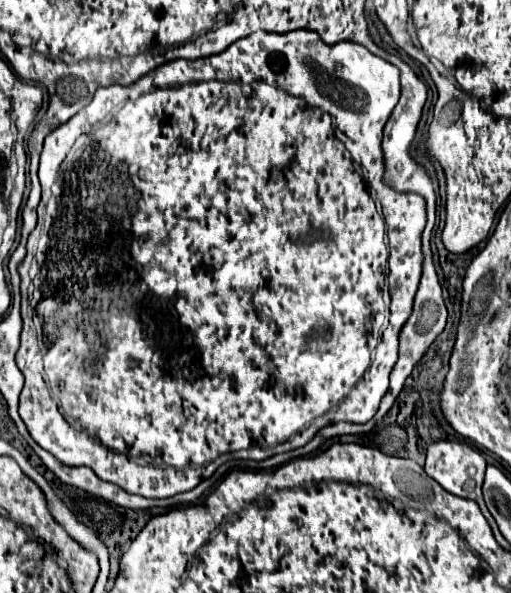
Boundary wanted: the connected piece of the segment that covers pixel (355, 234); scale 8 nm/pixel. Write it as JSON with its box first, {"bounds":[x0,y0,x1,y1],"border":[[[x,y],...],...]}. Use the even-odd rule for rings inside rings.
{"bounds":[17,30,427,498],"border":[[[293,30],[293,32],[287,32],[287,34],[255,32],[255,34],[245,36],[245,38],[231,44],[221,54],[199,58],[199,60],[173,60],[173,62],[167,62],[167,64],[159,66],[157,70],[153,70],[151,74],[143,76],[141,80],[137,80],[131,86],[113,84],[113,86],[107,86],[107,88],[99,88],[95,92],[95,96],[93,96],[89,106],[85,106],[81,112],[77,112],[75,118],[71,118],[71,122],[65,122],[63,126],[55,128],[45,138],[45,146],[43,146],[43,152],[40,154],[38,169],[38,177],[42,189],[40,201],[49,201],[50,197],[53,196],[53,210],[49,212],[49,228],[45,228],[45,232],[33,231],[29,235],[26,245],[26,257],[18,268],[22,281],[26,281],[21,282],[23,283],[21,284],[23,332],[21,332],[21,346],[17,350],[17,366],[19,366],[19,370],[25,376],[25,386],[23,386],[23,392],[21,392],[19,397],[19,415],[23,418],[31,438],[41,448],[51,452],[65,466],[87,466],[101,480],[117,484],[117,486],[121,486],[123,490],[127,490],[131,494],[139,494],[139,496],[145,496],[145,498],[169,498],[169,496],[193,490],[201,482],[201,466],[205,466],[209,462],[212,462],[212,464],[209,467],[204,467],[203,479],[209,478],[214,473],[216,466],[231,459],[233,456],[238,459],[265,460],[273,456],[273,454],[289,452],[290,450],[305,446],[327,424],[341,422],[341,420],[363,424],[363,422],[371,420],[375,416],[377,408],[379,408],[379,402],[381,402],[383,394],[389,388],[389,374],[391,374],[391,370],[393,370],[393,366],[395,366],[395,362],[399,358],[399,330],[403,328],[403,324],[411,316],[411,306],[413,306],[413,298],[415,298],[415,292],[417,292],[417,286],[419,286],[419,278],[421,278],[421,268],[423,268],[421,234],[423,234],[423,228],[425,228],[425,222],[427,222],[427,206],[425,206],[425,198],[423,196],[413,194],[413,192],[399,192],[399,190],[395,190],[395,188],[391,188],[391,186],[387,186],[383,182],[383,168],[385,168],[385,158],[383,158],[383,152],[381,152],[383,126],[387,124],[393,108],[397,106],[399,94],[401,94],[399,68],[389,64],[387,60],[371,54],[363,44],[357,44],[357,42],[337,42],[333,46],[327,46],[319,38],[319,34],[315,34],[311,30]],[[313,70],[317,72],[317,78],[321,78],[323,82],[329,82],[331,86],[341,88],[341,90],[337,90],[333,94],[333,100],[323,102],[323,98],[321,98],[323,82],[315,82]],[[75,214],[79,214],[79,218],[83,218],[83,222],[75,222]],[[35,274],[37,274],[37,282],[35,282],[35,292],[31,294],[33,282],[30,282],[30,280],[27,282],[27,278],[35,278]],[[29,294],[31,294],[29,310],[23,312],[23,308],[27,308],[25,296],[29,296]]]}

